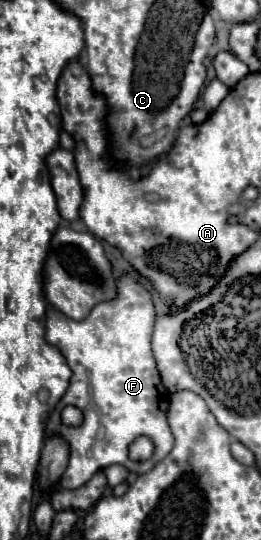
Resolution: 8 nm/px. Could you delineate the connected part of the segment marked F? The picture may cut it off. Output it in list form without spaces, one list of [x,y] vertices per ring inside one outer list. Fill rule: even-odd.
[[[130,276],[120,278],[116,286],[118,298],[112,302],[100,302],[82,322],[66,318],[56,308],[48,310],[46,340],[60,348],[72,370],[70,386],[54,408],[46,430],[46,434],[62,430],[62,434],[70,438],[70,464],[60,478],[62,488],[78,488],[98,470],[112,464],[122,464],[128,470],[144,474],[150,466],[154,466],[154,462],[160,462],[174,444],[166,422],[168,390],[160,382],[150,348],[156,318],[152,296]],[[66,406],[76,406],[82,410],[80,426],[62,424],[60,412]],[[140,436],[152,440],[154,454],[144,462],[134,462],[128,456],[128,446]]]

